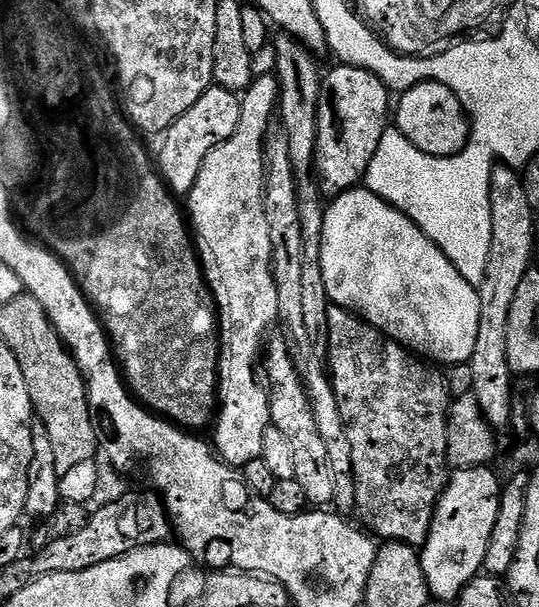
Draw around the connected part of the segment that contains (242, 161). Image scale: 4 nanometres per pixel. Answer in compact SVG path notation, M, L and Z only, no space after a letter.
M258 74L254 78L240 96L239 129L207 153L207 161L203 161L203 169L199 169L199 177L187 196L187 219L195 232L196 252L219 320L219 410L212 442L221 462L234 469L243 469L251 460L261 458L263 433L271 425L269 389L259 364L269 326L278 322L279 297L275 293L271 232L267 230L263 201L265 134L278 114L280 97L276 74Z

